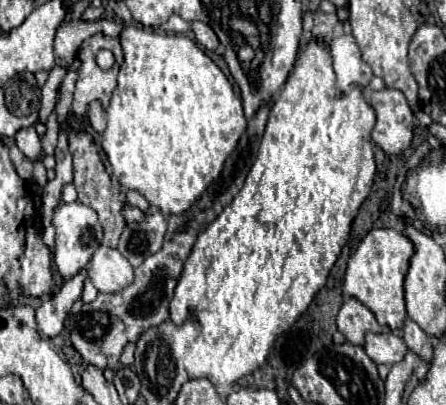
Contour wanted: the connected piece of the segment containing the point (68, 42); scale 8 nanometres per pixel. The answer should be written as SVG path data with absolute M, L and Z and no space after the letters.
M76 18L76 20L66 20L58 32L56 32L56 40L54 40L54 58L56 58L56 66L62 66L64 70L70 70L74 58L76 58L76 50L78 46L102 32L110 38L118 38L120 32L122 32L122 24L116 22L116 20L82 20L82 18Z

